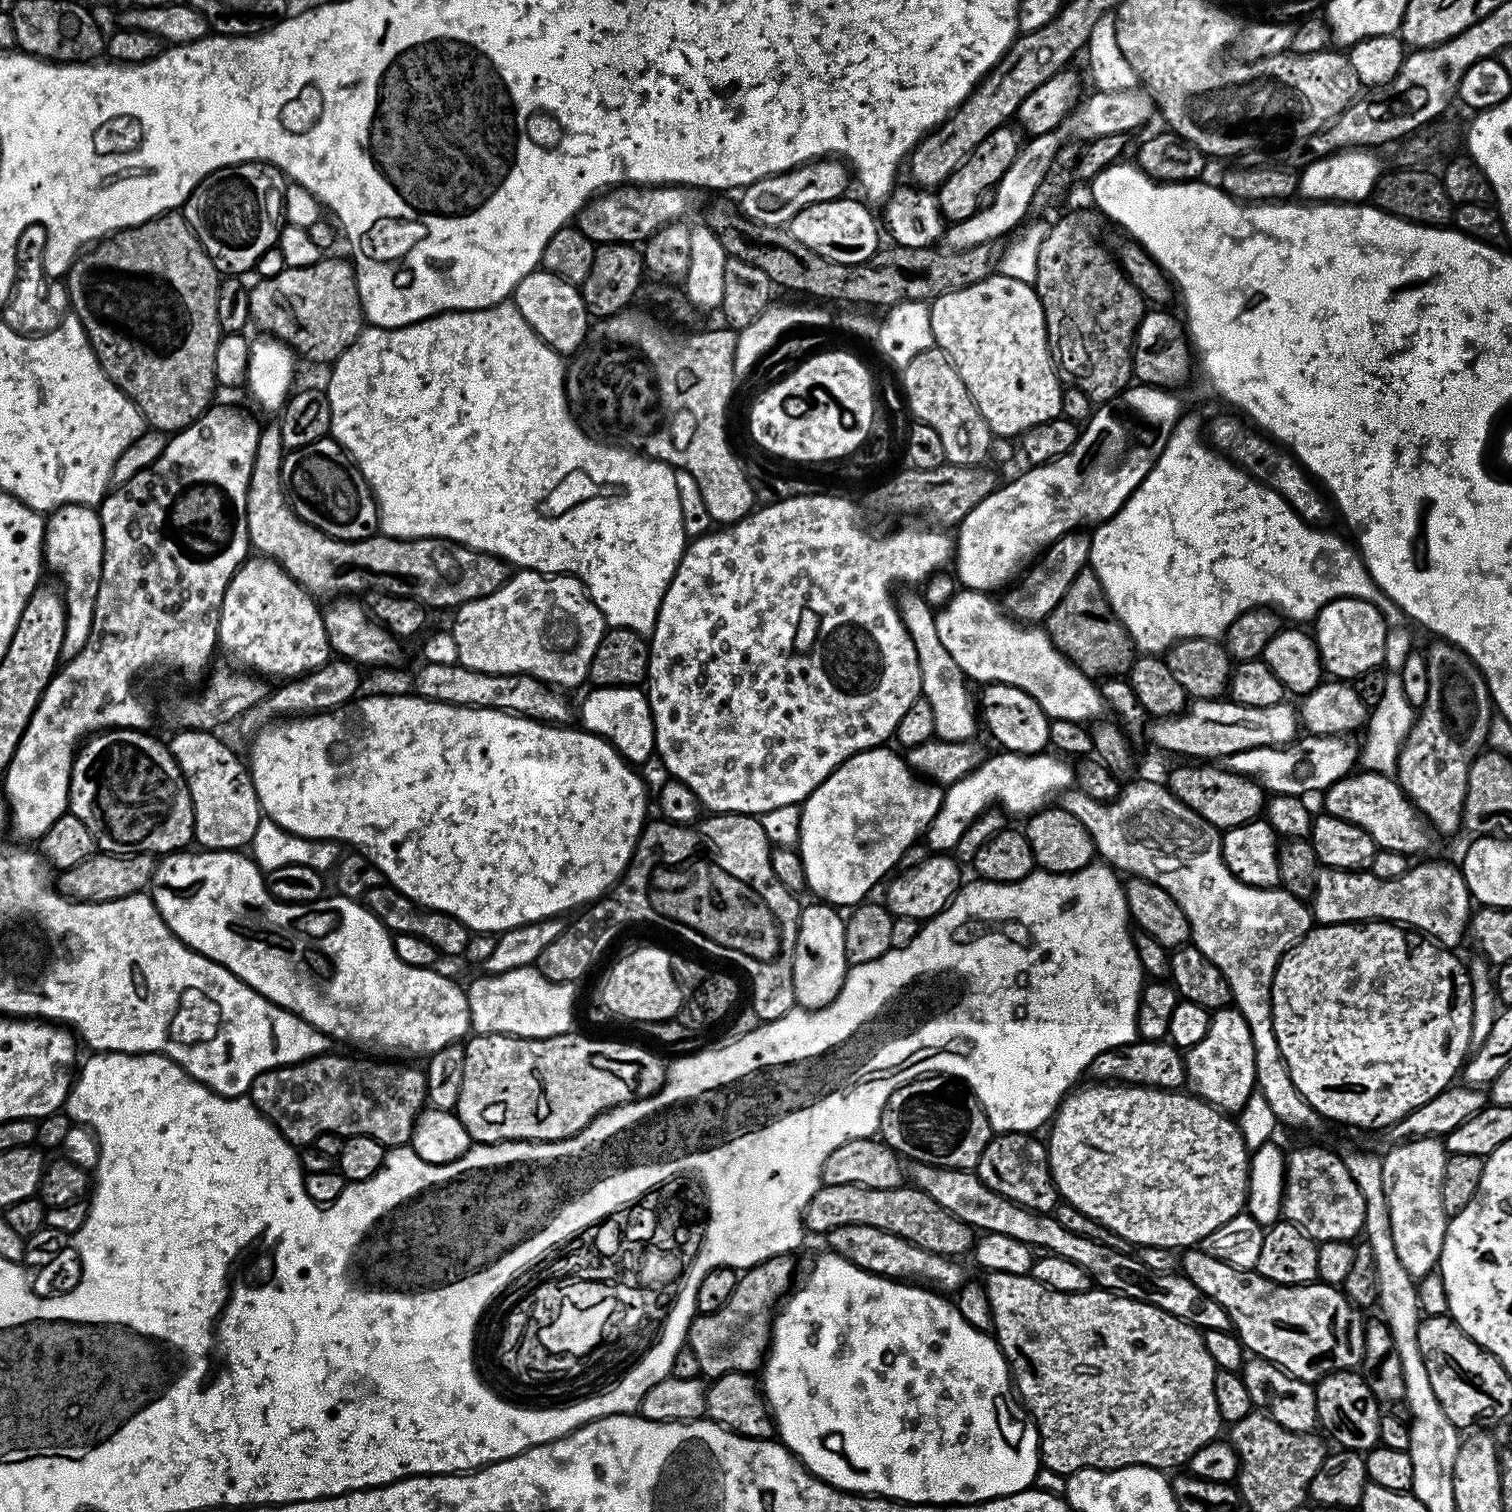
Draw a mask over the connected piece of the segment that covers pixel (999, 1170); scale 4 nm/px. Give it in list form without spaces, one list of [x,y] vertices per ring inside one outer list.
[[[1002,1132],[993,1135],[978,1165],[980,1181],[993,1191],[1023,1209],[1036,1214],[1048,1214],[1058,1203],[1056,1183],[1048,1165],[1048,1150],[1043,1139],[1022,1132]]]

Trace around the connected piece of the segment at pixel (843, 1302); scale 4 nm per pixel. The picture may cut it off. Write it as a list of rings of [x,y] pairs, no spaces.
[[[831,1250],[825,1253],[825,1256],[820,1256],[813,1262],[808,1277],[801,1284],[799,1281],[779,1305],[772,1321],[770,1347],[762,1365],[762,1373],[764,1372],[762,1395],[773,1421],[778,1425],[778,1432],[780,1428],[778,1436],[784,1447],[812,1475],[826,1481],[833,1488],[840,1489],[841,1492],[867,1494],[872,1498],[887,1498],[889,1501],[902,1504],[917,1506],[948,1504],[952,1500],[952,1488],[958,1487],[963,1480],[964,1496],[973,1506],[985,1500],[1012,1496],[1016,1492],[1023,1492],[1033,1487],[1036,1483],[1036,1474],[1042,1467],[1040,1433],[1031,1427],[1023,1428],[1016,1421],[1016,1416],[1008,1405],[1010,1369],[995,1339],[987,1332],[974,1330],[974,1326],[970,1326],[970,1322],[962,1318],[960,1309],[951,1299],[922,1286],[890,1280],[886,1276],[875,1276],[872,1272],[854,1266],[849,1260]]]

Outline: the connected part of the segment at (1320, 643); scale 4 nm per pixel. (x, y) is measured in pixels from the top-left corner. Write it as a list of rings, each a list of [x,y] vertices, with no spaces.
[[[1331,600],[1325,604],[1315,618],[1314,644],[1319,649],[1318,655],[1322,668],[1329,677],[1340,682],[1355,681],[1355,676],[1368,672],[1385,663],[1384,651],[1390,629],[1385,624],[1382,614],[1365,600]]]

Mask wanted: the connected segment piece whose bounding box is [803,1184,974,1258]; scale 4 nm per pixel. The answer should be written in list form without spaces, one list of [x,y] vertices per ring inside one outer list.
[[[860,1184],[830,1186],[818,1189],[804,1208],[804,1226],[809,1233],[826,1234],[838,1226],[861,1224],[878,1226],[878,1230],[890,1230],[934,1254],[960,1258],[963,1252],[971,1253],[974,1248],[974,1229],[950,1214],[930,1194],[915,1186],[898,1188],[863,1188]]]

